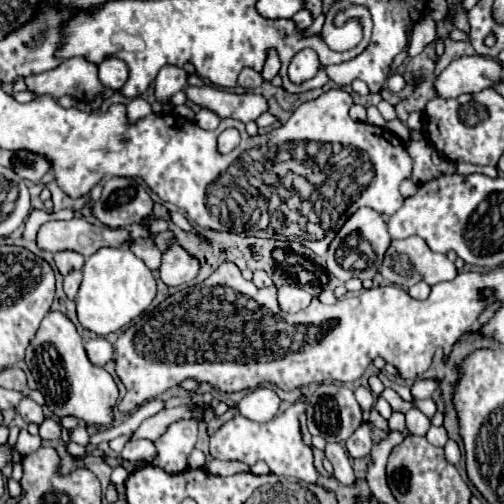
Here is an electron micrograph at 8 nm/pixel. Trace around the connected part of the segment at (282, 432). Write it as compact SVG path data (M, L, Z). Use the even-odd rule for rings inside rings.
M299 398L283 414L279 414L267 424L257 424L237 414L233 422L227 422L223 428L219 428L213 434L211 456L217 460L227 460L227 462L239 460L247 466L253 466L257 460L265 460L271 472L277 476L295 476L303 482L315 484L319 474L313 464L313 450L303 442L303 436L299 430L299 413L303 411L303 405L307 405L305 401L305 398Z

